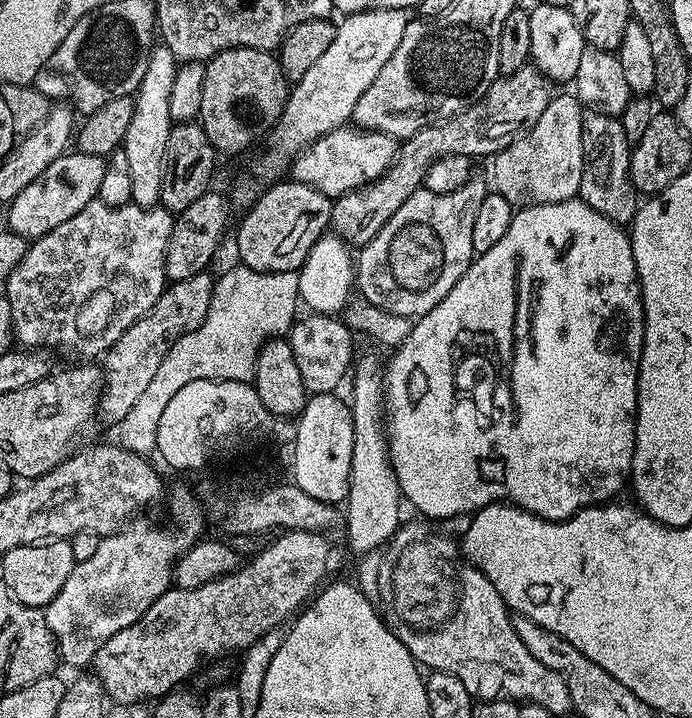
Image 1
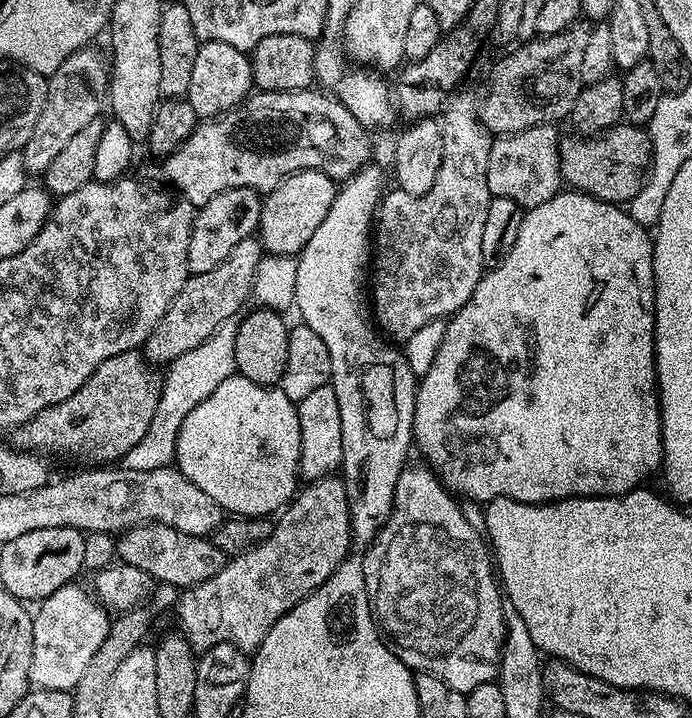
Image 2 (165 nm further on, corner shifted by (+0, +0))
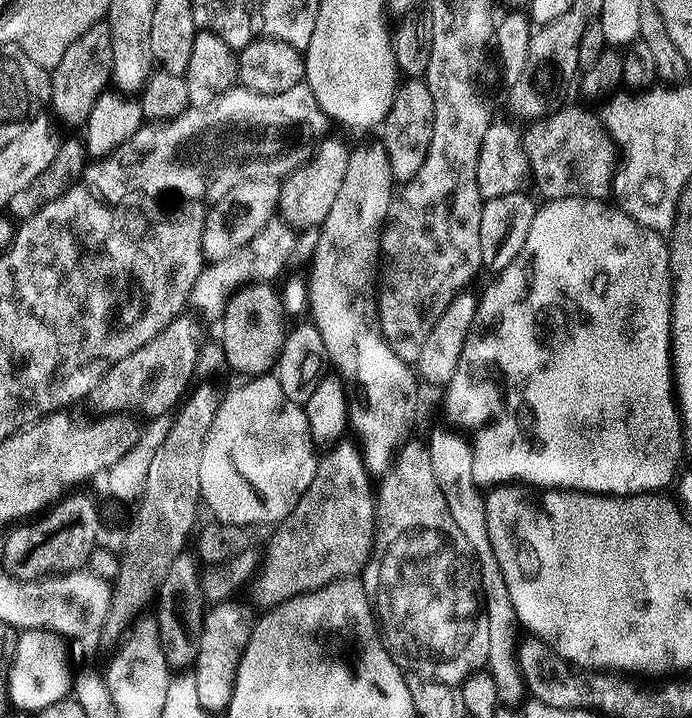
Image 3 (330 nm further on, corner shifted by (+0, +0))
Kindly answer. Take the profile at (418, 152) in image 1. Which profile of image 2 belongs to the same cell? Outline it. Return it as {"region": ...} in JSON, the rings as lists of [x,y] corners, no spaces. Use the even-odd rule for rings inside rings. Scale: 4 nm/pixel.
{"region":[[[577,22],[564,32],[553,36],[540,36],[528,40],[521,48],[513,47],[509,56],[504,56],[492,72],[492,89],[485,94],[478,104],[478,119],[484,123],[484,129],[493,137],[512,136],[527,128],[539,124],[560,122],[560,119],[571,117],[574,98],[578,98],[582,87],[582,57],[586,42],[590,42],[592,28],[587,23]]]}

